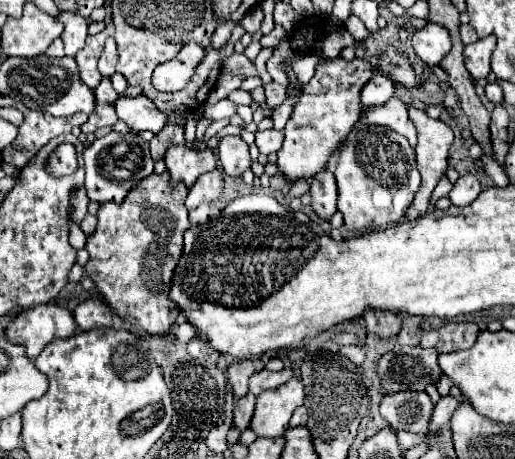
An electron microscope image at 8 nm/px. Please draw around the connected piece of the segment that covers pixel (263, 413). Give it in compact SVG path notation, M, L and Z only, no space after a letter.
M292 378L280 388L266 390L256 400L256 410L250 420L250 430L256 436L276 438L286 432L292 412L304 402L304 386L300 378Z

